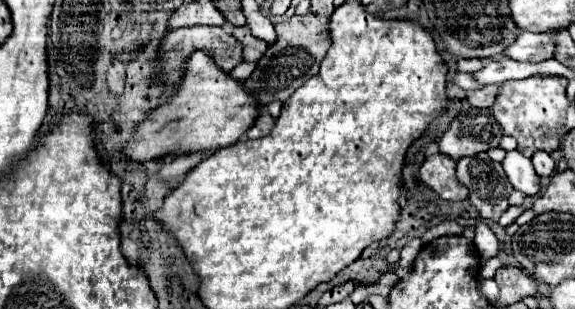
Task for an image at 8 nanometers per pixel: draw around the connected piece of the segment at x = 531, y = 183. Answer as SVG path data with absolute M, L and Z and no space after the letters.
M508 151L502 167L514 189L522 191L526 197L536 197L540 193L540 177L536 175L532 161L520 155L520 151Z

